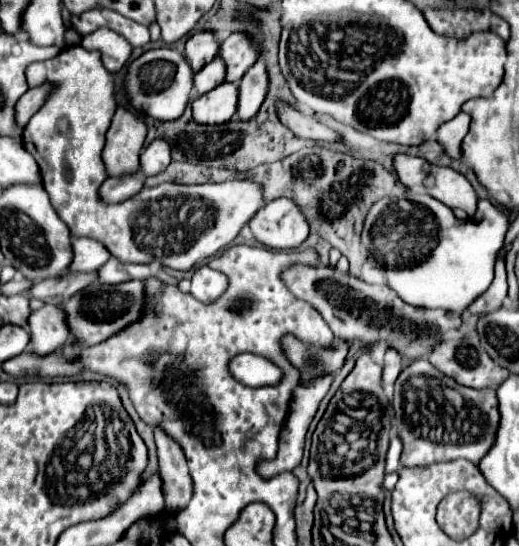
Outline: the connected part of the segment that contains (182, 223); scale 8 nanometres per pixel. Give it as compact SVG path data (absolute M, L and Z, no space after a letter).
M80 45L68 47L54 59L30 63L26 81L30 89L42 83L50 83L52 87L44 105L24 127L22 139L26 151L34 155L40 167L42 183L58 217L68 225L70 235L100 241L118 261L158 261L160 265L188 271L232 243L240 229L264 207L262 185L250 179L204 185L164 183L146 187L128 201L116 205L104 203L98 193L102 181L108 177L102 149L104 135L116 111L116 95L112 75L104 69L100 53L86 51Z

